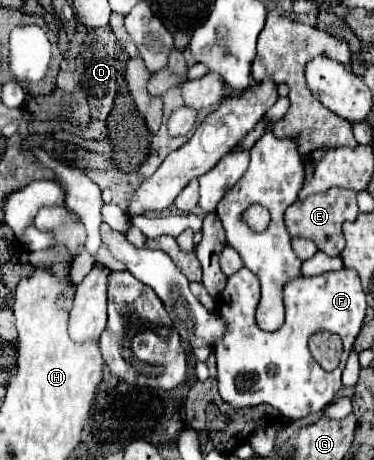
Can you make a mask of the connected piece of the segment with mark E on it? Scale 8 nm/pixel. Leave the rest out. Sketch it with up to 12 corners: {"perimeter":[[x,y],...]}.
{"perimeter":[[356,192],[310,194],[286,210],[290,236],[340,256],[342,224],[358,216]]}

